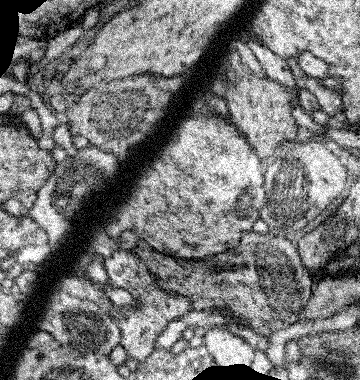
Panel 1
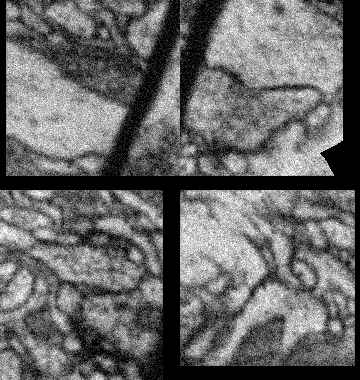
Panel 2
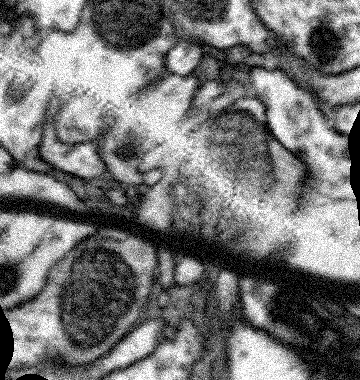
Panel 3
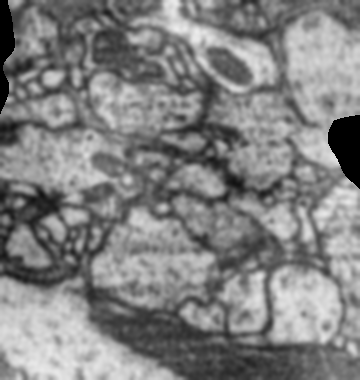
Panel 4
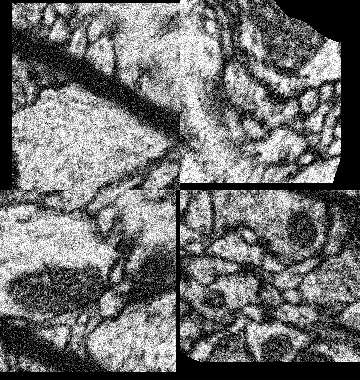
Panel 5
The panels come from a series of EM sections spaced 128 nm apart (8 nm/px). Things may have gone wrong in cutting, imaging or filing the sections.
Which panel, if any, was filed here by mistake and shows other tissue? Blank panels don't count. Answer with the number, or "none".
3

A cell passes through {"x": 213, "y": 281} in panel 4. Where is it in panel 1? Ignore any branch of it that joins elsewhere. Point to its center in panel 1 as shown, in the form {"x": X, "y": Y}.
{"x": 178, "y": 204}

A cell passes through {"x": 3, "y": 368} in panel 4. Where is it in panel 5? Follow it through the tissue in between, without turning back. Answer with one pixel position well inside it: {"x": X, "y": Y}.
{"x": 106, "y": 215}

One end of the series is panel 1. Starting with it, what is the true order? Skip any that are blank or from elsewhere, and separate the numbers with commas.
1, 5, 2, 4

